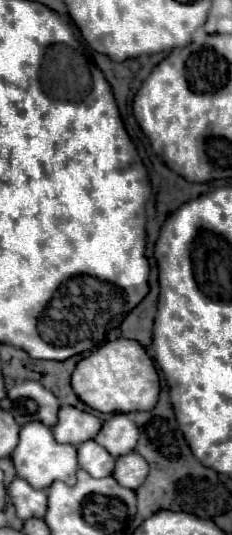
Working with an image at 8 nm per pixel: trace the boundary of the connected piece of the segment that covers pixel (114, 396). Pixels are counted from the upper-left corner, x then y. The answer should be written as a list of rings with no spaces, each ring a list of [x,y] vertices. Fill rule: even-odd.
[[[127,338],[107,342],[87,358],[79,360],[71,376],[71,386],[89,408],[105,414],[137,410],[147,412],[157,404],[159,398],[159,376],[153,360],[139,342]]]

